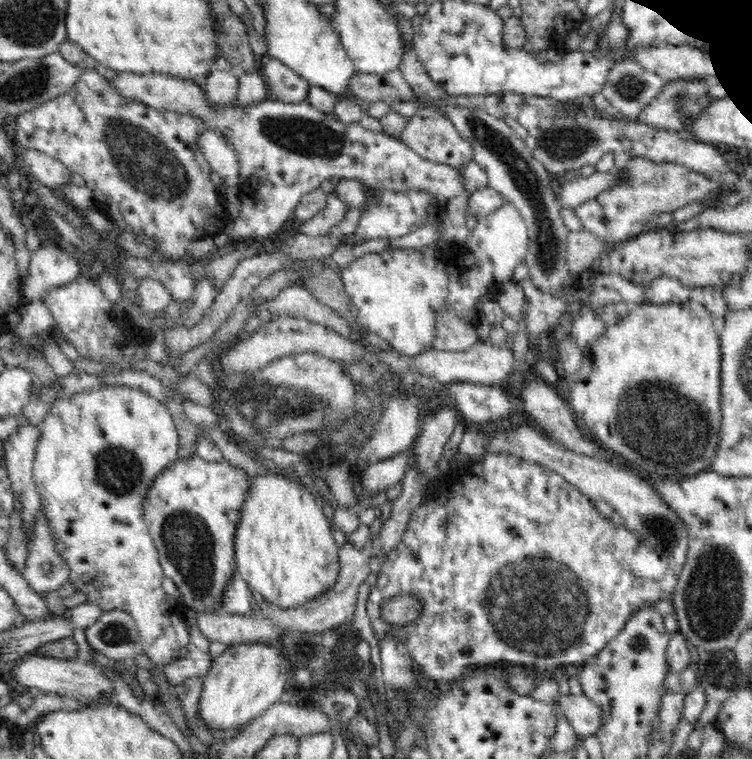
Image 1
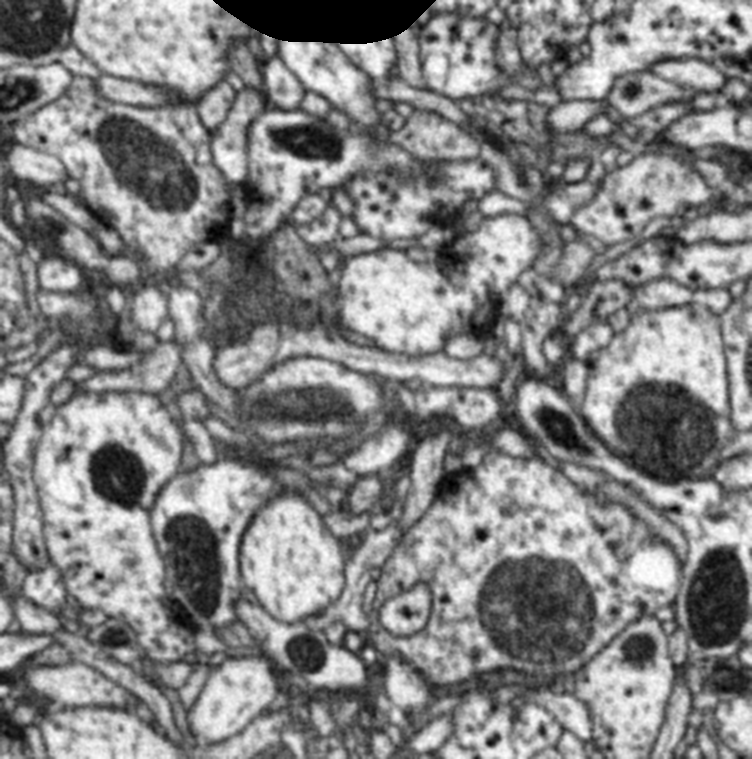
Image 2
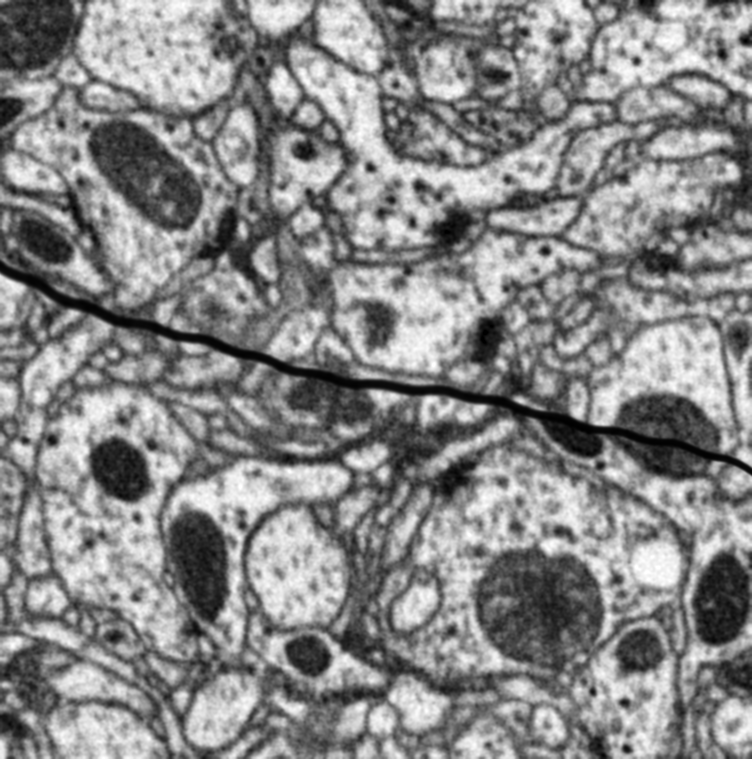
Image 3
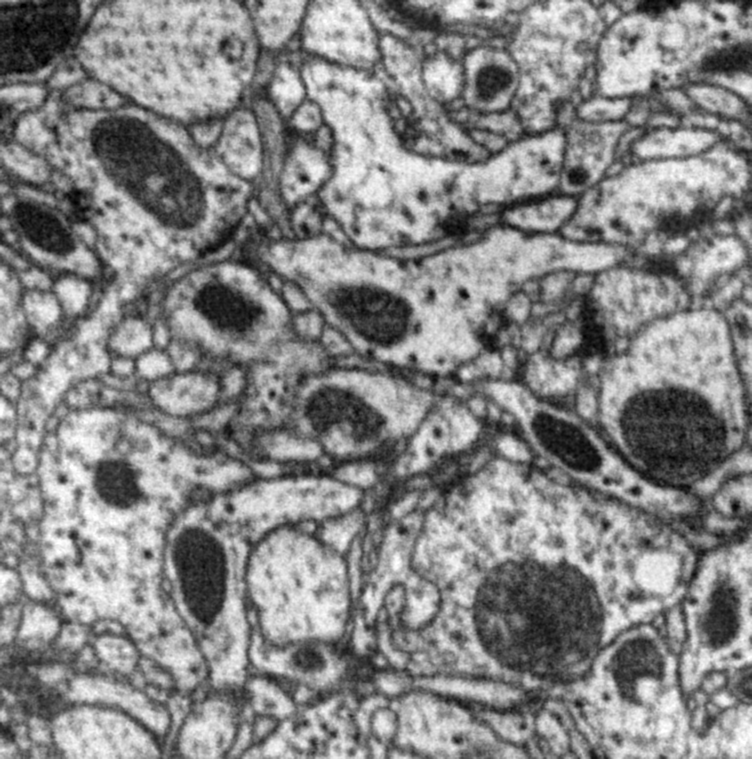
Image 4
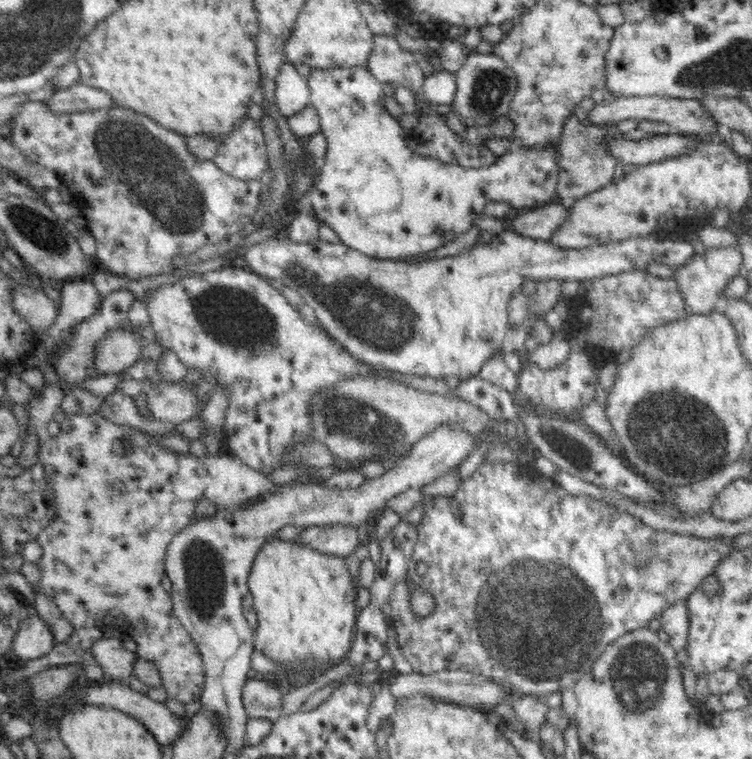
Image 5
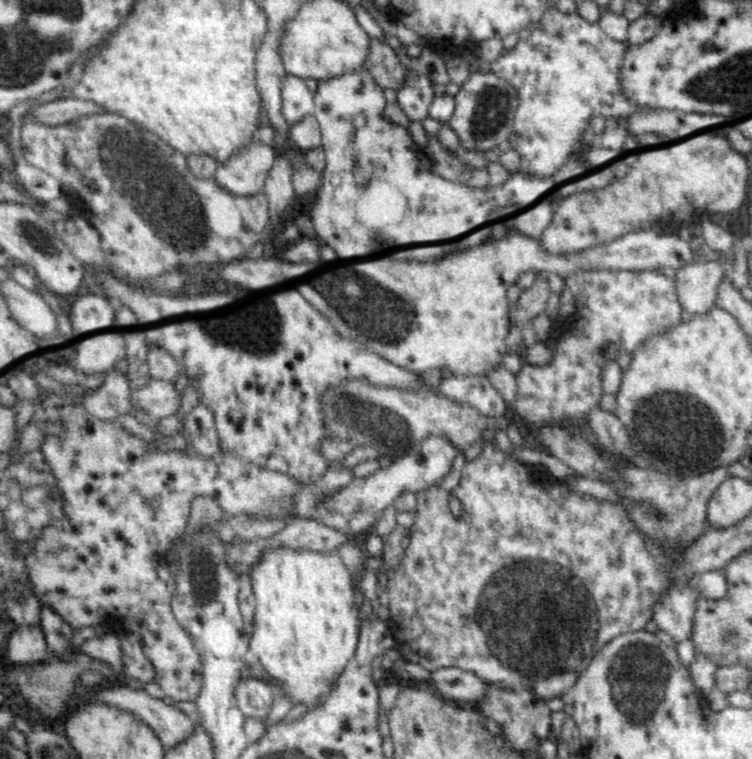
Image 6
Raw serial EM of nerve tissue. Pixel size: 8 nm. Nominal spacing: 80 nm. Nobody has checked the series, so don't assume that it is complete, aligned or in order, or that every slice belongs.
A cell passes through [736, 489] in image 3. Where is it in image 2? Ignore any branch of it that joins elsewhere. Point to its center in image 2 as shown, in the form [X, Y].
[748, 471]

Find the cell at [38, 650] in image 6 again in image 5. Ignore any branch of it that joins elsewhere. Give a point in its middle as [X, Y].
[35, 638]

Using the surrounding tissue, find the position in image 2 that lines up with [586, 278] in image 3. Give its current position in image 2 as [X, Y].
[589, 267]

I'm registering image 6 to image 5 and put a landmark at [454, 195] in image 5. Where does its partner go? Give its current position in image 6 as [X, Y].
[458, 206]

